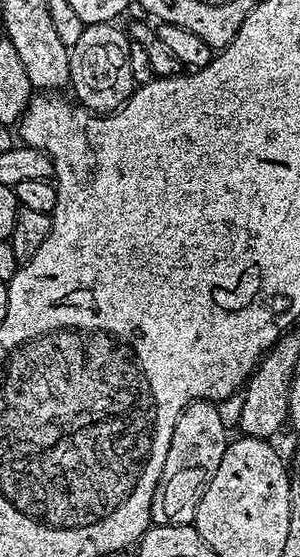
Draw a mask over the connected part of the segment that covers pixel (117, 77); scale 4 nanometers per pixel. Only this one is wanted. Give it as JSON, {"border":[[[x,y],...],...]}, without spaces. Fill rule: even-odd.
{"border":[[[114,22],[83,26],[80,40],[70,47],[70,84],[73,97],[94,114],[112,114],[130,99],[136,89],[132,64],[131,41],[127,31]]]}

